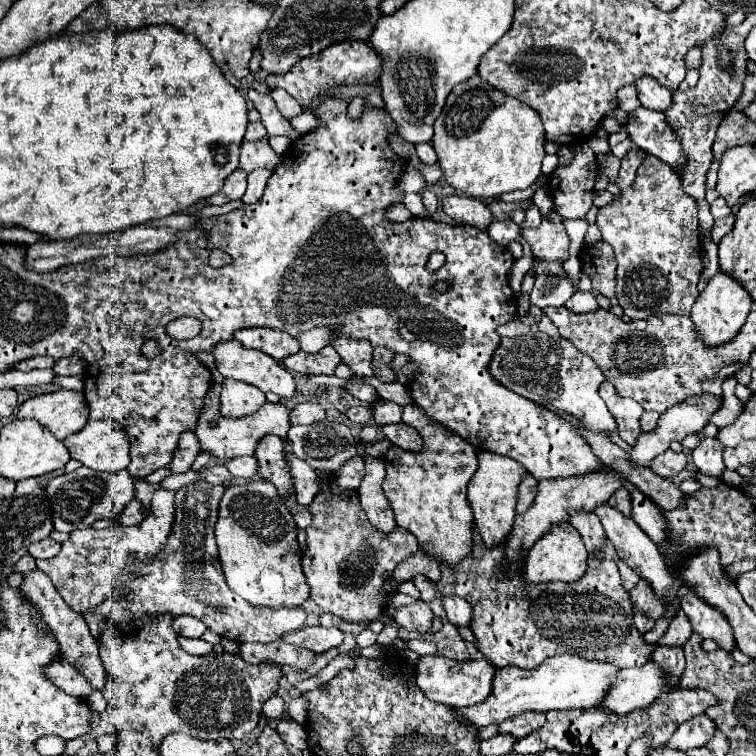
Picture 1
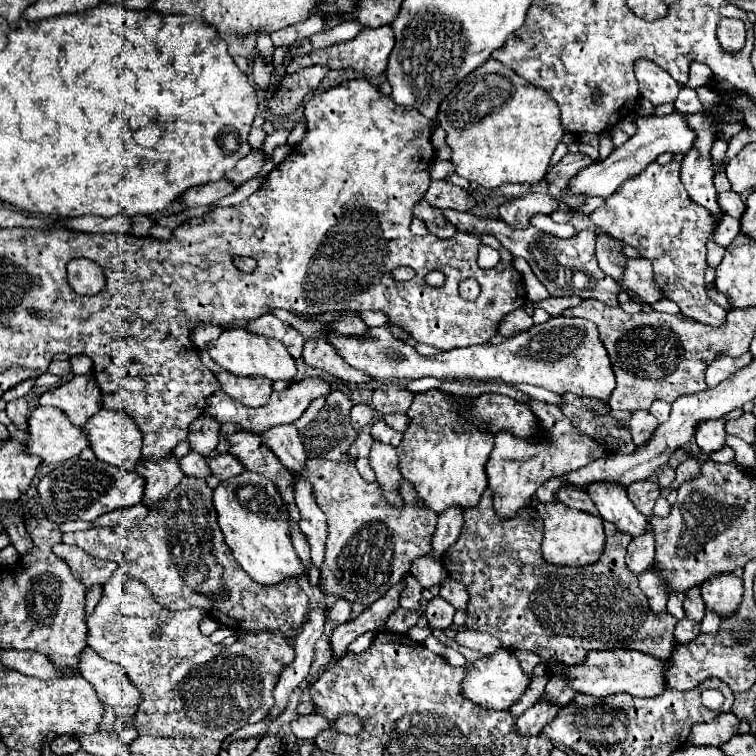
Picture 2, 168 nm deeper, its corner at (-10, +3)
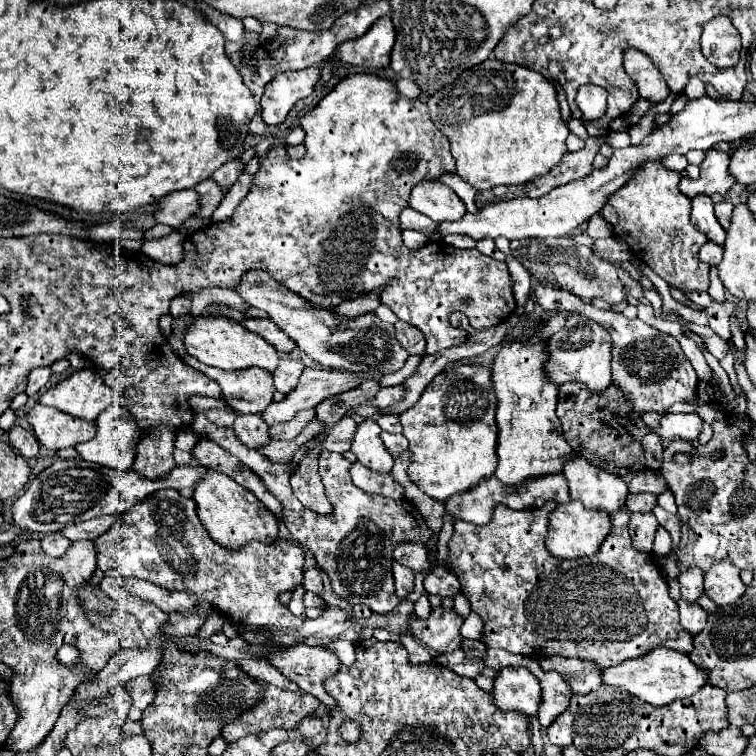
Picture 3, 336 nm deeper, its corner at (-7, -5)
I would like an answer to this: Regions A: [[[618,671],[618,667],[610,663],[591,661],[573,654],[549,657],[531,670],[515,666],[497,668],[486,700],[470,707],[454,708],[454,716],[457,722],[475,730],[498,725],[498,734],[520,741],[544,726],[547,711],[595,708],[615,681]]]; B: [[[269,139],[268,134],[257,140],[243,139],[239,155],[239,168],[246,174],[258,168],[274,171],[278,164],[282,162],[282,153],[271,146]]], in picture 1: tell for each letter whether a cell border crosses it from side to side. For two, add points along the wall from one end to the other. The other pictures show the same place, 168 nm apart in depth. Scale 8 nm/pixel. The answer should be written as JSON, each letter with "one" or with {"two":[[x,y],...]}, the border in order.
{"A":{"two":[[544,713],[529,711],[509,718],[498,726]]},"B":"one"}

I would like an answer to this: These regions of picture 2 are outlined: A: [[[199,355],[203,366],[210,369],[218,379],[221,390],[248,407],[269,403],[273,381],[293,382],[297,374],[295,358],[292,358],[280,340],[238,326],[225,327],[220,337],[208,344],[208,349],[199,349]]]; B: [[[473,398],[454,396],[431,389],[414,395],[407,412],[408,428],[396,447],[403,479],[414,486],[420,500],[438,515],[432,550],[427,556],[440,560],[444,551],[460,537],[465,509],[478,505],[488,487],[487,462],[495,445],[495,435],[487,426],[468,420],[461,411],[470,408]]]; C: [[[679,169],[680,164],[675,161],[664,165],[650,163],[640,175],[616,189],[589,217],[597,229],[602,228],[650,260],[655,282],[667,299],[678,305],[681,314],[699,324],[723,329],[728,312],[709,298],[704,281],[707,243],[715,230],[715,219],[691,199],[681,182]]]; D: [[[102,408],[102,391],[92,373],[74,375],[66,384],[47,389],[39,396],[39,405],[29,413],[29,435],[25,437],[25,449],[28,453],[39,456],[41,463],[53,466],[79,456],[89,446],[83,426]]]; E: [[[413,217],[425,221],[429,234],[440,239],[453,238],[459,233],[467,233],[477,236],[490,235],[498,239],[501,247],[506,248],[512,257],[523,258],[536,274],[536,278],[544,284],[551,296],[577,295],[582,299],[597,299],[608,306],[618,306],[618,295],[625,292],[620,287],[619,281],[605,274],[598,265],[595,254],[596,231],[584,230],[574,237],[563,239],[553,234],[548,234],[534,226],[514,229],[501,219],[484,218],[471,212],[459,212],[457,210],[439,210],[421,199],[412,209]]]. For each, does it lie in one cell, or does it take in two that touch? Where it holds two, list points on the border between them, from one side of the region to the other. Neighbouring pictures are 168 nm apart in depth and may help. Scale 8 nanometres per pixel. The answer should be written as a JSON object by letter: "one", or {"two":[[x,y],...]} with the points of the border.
{"A":{"two":[[207,349],[207,353],[218,364],[236,375],[259,374],[273,380]]},"B":{"two":[[465,508],[459,504],[452,504],[439,515]]},"C":"one","D":{"two":[[39,405],[59,407],[75,425],[82,427]]},"E":{"two":[[443,211],[443,215],[458,233]]}}

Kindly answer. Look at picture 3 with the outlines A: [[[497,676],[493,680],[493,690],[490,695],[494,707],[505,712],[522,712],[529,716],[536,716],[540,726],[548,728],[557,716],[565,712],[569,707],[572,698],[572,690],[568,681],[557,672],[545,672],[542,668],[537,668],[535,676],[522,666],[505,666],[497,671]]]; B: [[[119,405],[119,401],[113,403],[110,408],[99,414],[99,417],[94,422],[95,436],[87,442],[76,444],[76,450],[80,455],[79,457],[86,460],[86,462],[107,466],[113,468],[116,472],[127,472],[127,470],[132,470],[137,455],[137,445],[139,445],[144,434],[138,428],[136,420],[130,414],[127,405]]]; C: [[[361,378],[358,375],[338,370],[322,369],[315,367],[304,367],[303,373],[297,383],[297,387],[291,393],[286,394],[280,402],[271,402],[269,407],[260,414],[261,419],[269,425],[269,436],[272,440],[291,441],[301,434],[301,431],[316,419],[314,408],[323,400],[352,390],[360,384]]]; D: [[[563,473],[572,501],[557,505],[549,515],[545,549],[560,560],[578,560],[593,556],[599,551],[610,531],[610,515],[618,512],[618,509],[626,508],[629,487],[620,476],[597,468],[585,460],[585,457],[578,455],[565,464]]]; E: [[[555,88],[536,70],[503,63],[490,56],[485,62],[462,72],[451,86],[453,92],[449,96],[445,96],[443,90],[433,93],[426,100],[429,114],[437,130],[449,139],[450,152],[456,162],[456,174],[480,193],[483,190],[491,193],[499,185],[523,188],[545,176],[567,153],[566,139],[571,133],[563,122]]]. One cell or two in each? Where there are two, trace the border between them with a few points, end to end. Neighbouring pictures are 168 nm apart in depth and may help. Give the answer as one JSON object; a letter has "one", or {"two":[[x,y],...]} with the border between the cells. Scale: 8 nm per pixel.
{"A":{"two":[[535,676],[541,692],[536,715]]},"B":"one","C":{"two":[[313,409],[303,409],[290,420],[283,423],[273,423],[269,426]]},"D":{"two":[[572,501],[578,500],[588,509],[601,510],[609,515]]},"E":"one"}

